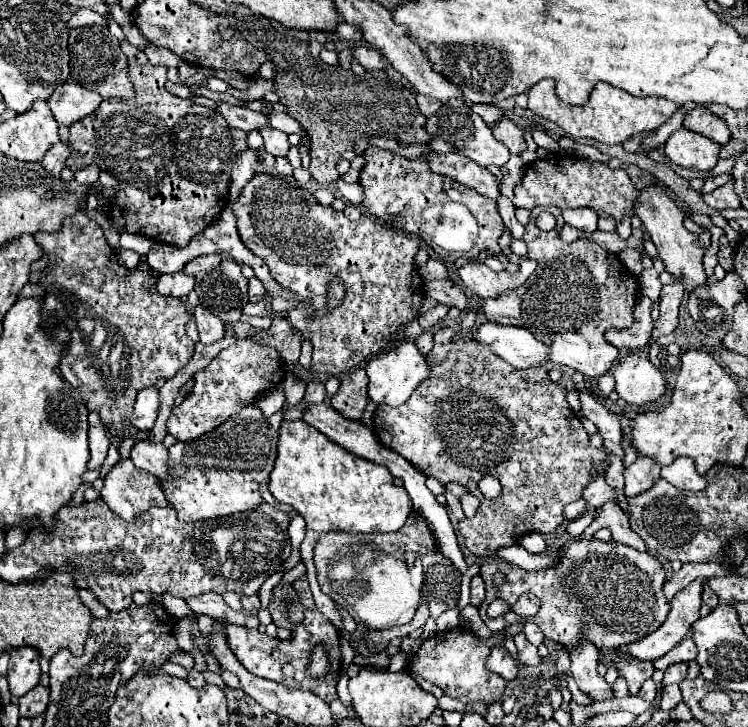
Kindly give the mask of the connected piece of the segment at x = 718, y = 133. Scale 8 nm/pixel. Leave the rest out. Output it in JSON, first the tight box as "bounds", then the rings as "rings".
{"bounds":[684,107,730,145],"rings":[[[696,107],[686,113],[684,127],[690,131],[696,131],[700,135],[708,135],[718,145],[726,145],[730,141],[730,131],[724,123],[724,119],[710,113],[706,107]]]}

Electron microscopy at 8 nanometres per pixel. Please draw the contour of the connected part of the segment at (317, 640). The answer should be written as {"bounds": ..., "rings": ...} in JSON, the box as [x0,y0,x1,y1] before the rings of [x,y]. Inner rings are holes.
{"bounds":[226,577,340,703],"rings":[[[300,577],[294,581],[294,591],[300,597],[300,603],[304,605],[304,621],[298,623],[298,627],[292,631],[292,637],[286,639],[284,643],[276,637],[270,637],[266,633],[260,633],[258,629],[246,629],[240,625],[226,625],[228,629],[228,645],[230,649],[236,653],[236,657],[240,659],[240,663],[254,675],[282,683],[286,687],[292,689],[308,689],[312,693],[316,693],[318,697],[322,697],[326,703],[336,699],[336,683],[340,679],[340,633],[336,631],[336,627],[332,623],[328,623],[328,619],[314,607],[314,599],[308,587],[308,579]],[[316,645],[322,645],[324,651],[328,653],[328,663],[330,663],[330,671],[324,679],[314,679],[312,675],[308,675],[308,663],[310,663],[310,655],[312,649]]]}

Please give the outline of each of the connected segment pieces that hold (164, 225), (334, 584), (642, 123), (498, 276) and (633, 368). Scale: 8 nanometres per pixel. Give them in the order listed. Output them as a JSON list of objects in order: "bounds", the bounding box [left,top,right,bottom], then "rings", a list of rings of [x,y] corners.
[{"bounds":[66,41,248,245],"rings":[[[122,41],[122,51],[130,63],[130,79],[134,83],[136,97],[106,99],[100,103],[96,113],[92,113],[92,117],[84,117],[84,121],[72,125],[72,159],[66,159],[66,167],[72,169],[72,165],[76,165],[72,171],[78,171],[88,167],[92,161],[100,167],[100,171],[106,171],[118,179],[118,191],[114,199],[108,201],[108,219],[118,233],[126,231],[144,235],[158,243],[188,245],[190,239],[202,233],[228,205],[230,169],[234,165],[232,157],[248,147],[246,133],[230,127],[218,111],[168,93],[166,67],[152,65],[142,49],[136,49],[128,41]]]},{"bounds":[314,513,436,631],"rings":[[[410,513],[406,525],[396,533],[350,535],[340,531],[324,533],[314,547],[314,565],[320,589],[342,605],[356,623],[370,631],[382,631],[412,621],[422,597],[414,597],[410,583],[398,583],[398,569],[404,563],[404,553],[434,553],[436,543],[432,531],[420,513]]]},{"bounds":[528,79,678,145],"rings":[[[544,79],[544,81],[538,81],[528,91],[528,109],[556,123],[558,127],[564,129],[564,133],[568,133],[574,139],[596,139],[606,145],[620,145],[638,133],[658,129],[662,123],[666,123],[672,117],[678,105],[672,101],[664,101],[660,97],[632,97],[612,85],[600,83],[592,91],[588,105],[574,107],[556,97],[552,79]]]},{"bounds":[458,257,536,297],"rings":[[[522,257],[518,271],[492,271],[484,263],[466,263],[458,269],[462,283],[478,297],[498,297],[504,291],[524,285],[524,281],[534,273],[536,261]]]},{"bounds":[612,353,666,405],"rings":[[[638,353],[622,355],[612,375],[616,379],[616,393],[630,405],[658,401],[666,391],[662,373]]]}]

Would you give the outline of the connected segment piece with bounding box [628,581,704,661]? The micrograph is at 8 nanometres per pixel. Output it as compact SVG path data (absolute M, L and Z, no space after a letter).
M694 581L692 585L676 593L670 601L670 613L666 621L652 635L628 645L630 655L640 661L656 661L658 657L674 649L684 639L692 623L700 619L698 611L702 605L702 585L704 581Z

